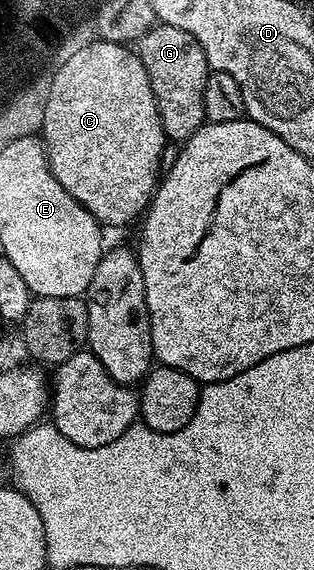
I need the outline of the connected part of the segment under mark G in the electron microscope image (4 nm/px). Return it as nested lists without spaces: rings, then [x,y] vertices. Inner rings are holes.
[[[159,23],[152,26],[139,38],[137,54],[141,65],[145,65],[145,73],[149,77],[149,85],[153,89],[153,97],[157,101],[164,136],[171,141],[187,140],[205,122],[205,81],[209,74],[205,49],[201,49],[197,37],[193,37],[193,33],[185,33],[185,29],[177,29],[168,23]]]

